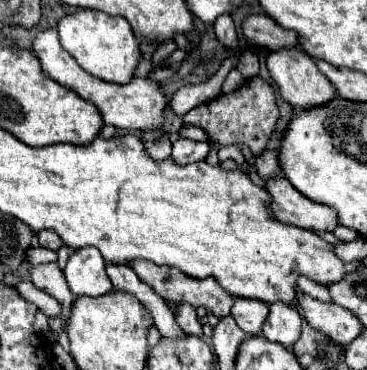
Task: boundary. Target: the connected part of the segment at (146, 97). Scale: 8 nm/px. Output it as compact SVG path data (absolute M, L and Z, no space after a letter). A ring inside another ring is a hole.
M44 29L36 35L36 39L32 41L32 53L40 59L42 71L50 79L58 81L60 85L78 93L82 99L96 105L98 111L102 113L102 119L104 119L106 125L114 125L114 127L120 127L120 129L154 129L154 127L162 125L162 111L166 109L166 99L164 99L158 83L154 83L150 79L134 77L132 83L126 83L126 85L116 83L114 85L114 83L104 83L102 79L88 75L74 61L74 57L60 47L58 33L54 29Z

